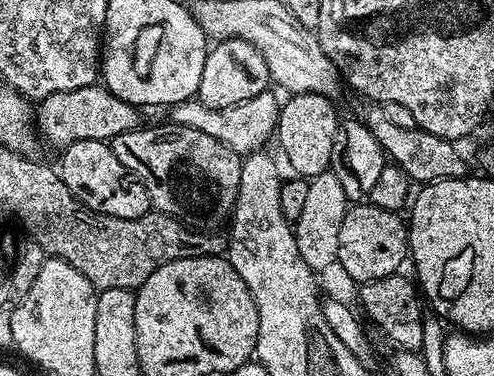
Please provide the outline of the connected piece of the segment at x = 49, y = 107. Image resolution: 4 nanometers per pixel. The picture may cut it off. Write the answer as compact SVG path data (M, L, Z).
M105 85L73 88L71 91L55 92L43 98L36 106L36 130L41 141L50 146L65 148L76 140L100 140L109 142L121 134L133 134L143 125L143 111L139 107L120 100Z

